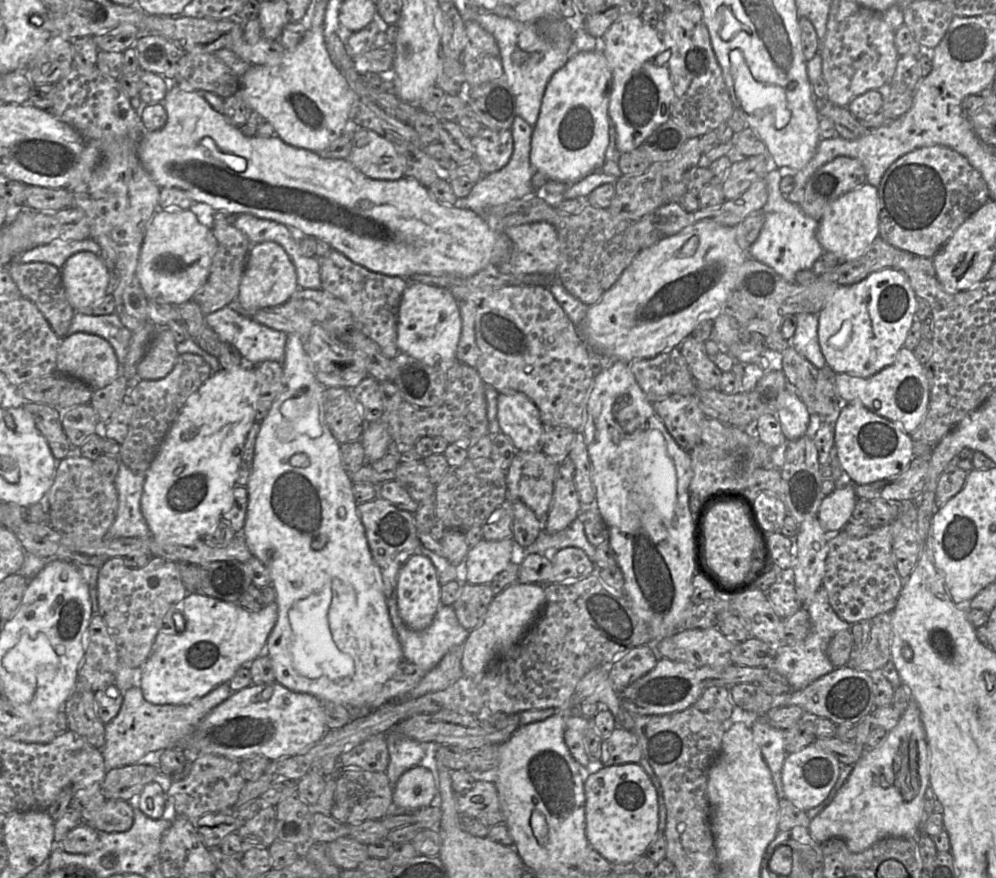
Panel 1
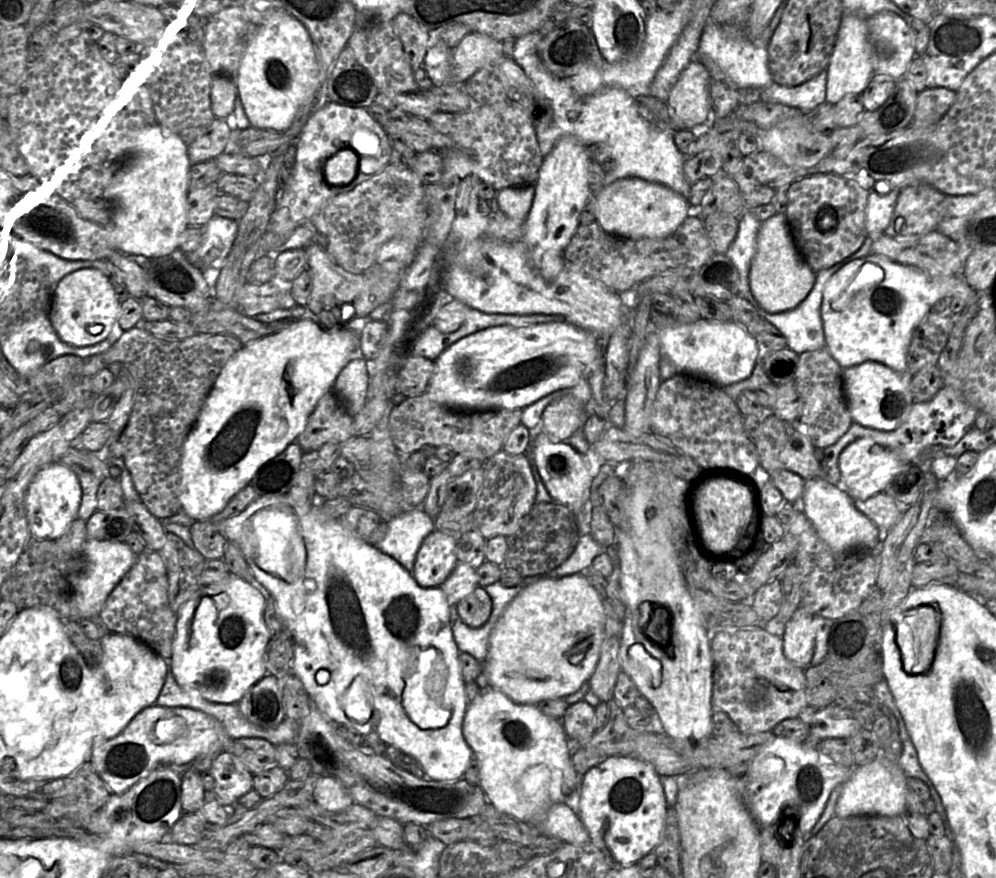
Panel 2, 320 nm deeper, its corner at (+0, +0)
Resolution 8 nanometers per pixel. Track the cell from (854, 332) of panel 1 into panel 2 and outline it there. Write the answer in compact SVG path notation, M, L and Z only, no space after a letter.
M869 254L864 258L859 258L839 269L826 283L823 290L823 299L820 309L821 319L825 335L825 347L828 349L831 356L837 361L842 369L860 365L866 361L880 362L897 372L907 372L907 353L908 347L912 340L913 332L916 327L924 320L928 313L932 310L934 303L944 297L958 296L966 302L966 308L969 305L977 303L977 293L971 288L963 277L938 277L933 278L928 276L923 271L916 268L897 263L885 256Z

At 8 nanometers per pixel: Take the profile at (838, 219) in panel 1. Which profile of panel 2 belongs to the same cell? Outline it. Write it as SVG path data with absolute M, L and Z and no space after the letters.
M879 182L875 189L869 192L865 213L865 227L868 237L879 236L886 230L891 221L900 190L891 189L885 182Z

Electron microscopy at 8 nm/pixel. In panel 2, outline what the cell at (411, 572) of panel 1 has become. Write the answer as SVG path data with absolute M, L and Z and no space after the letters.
M438 530L423 541L414 565L414 578L419 586L436 588L444 584L458 563L456 545L452 536Z

